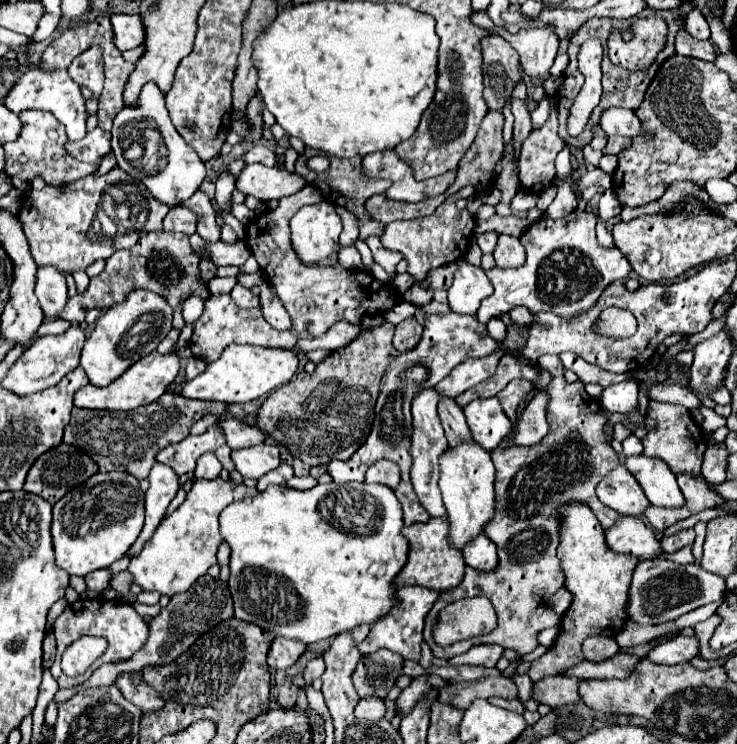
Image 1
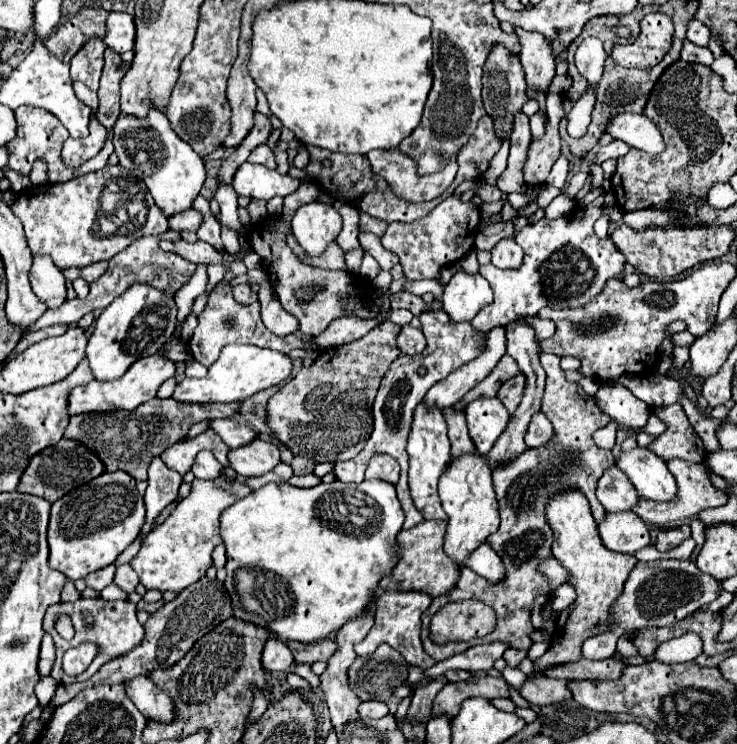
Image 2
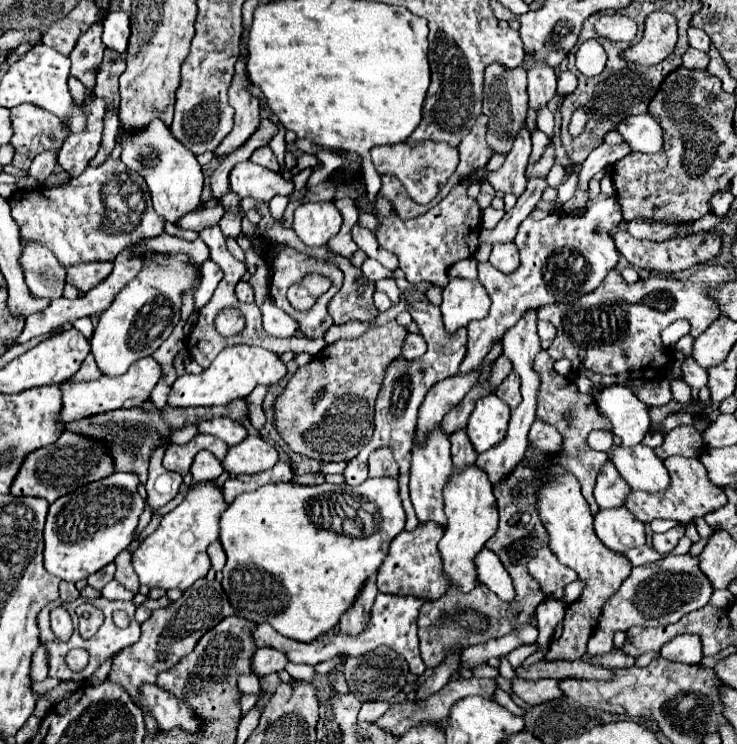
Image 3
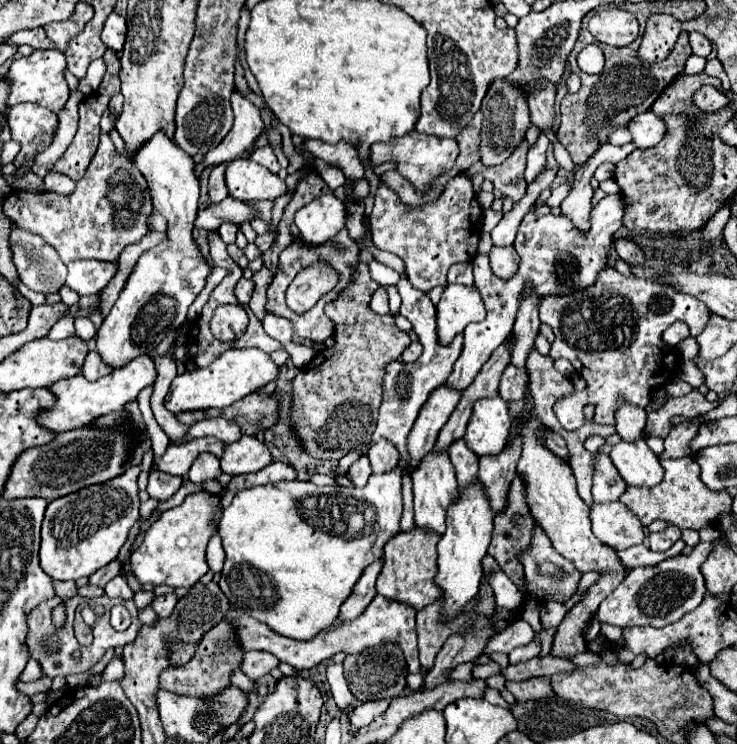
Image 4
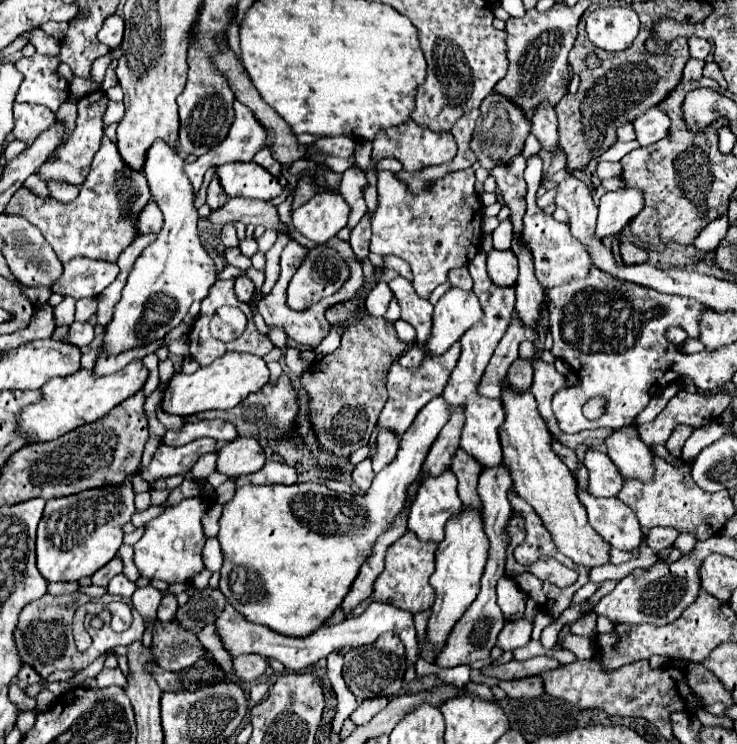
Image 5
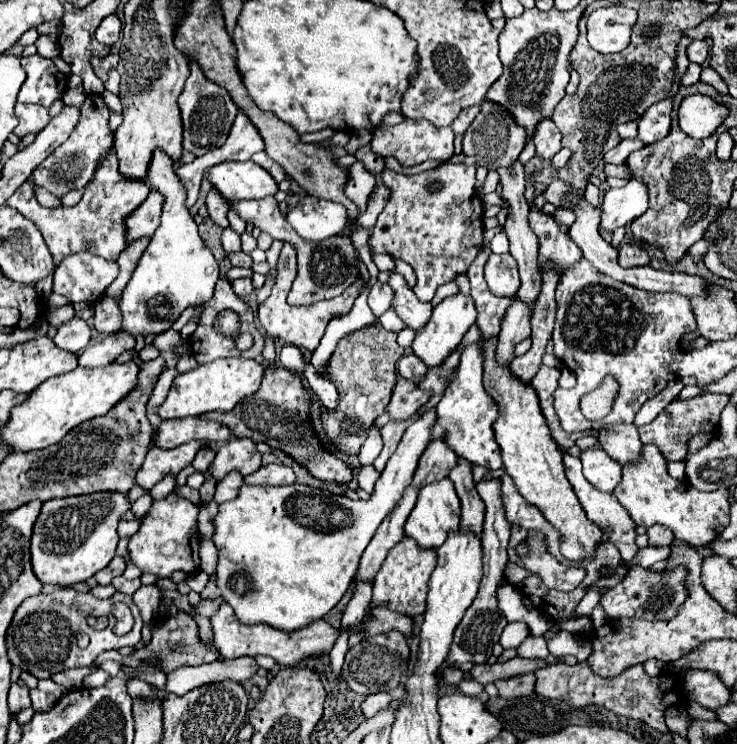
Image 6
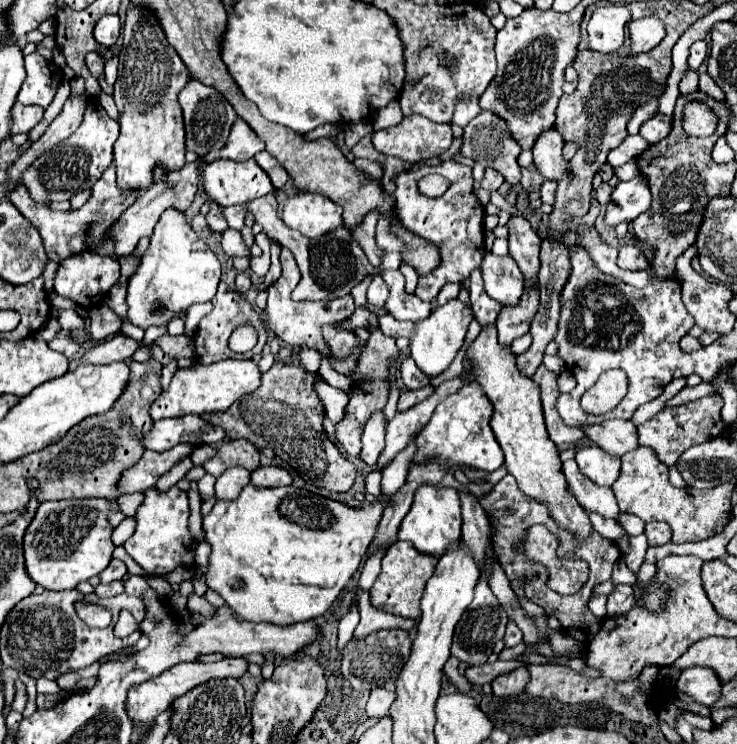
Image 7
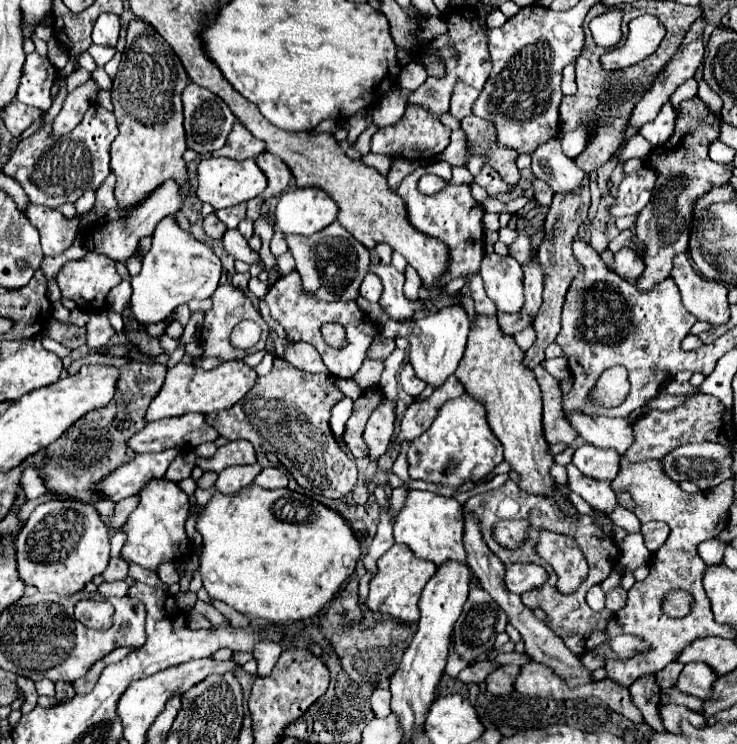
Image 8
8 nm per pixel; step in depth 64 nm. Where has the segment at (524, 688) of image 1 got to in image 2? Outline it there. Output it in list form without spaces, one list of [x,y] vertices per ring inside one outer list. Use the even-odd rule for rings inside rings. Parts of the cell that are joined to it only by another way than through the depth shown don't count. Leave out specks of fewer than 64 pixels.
[[[507,666],[502,671],[504,679],[512,685],[518,692],[521,685],[528,679],[528,676],[521,672],[518,668]]]

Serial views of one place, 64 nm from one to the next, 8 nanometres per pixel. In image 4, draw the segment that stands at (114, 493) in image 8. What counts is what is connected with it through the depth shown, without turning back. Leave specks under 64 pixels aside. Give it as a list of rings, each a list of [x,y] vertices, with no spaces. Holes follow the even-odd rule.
[[[212,436],[196,438],[196,440],[190,440],[184,444],[170,444],[170,448],[166,448],[164,456],[160,460],[156,460],[156,468],[160,468],[162,472],[176,474],[176,476],[186,476],[198,454],[210,452],[220,458],[224,454],[224,448],[226,448],[224,442],[220,442]]]

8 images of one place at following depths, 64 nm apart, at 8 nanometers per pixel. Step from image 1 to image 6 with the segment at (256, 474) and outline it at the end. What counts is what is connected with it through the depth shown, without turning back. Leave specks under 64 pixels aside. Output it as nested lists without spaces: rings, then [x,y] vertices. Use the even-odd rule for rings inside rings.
[[[230,438],[220,450],[216,452],[216,458],[210,466],[210,472],[216,478],[224,478],[230,472],[240,474],[252,474],[262,466],[262,454],[256,450],[254,440],[248,438]]]

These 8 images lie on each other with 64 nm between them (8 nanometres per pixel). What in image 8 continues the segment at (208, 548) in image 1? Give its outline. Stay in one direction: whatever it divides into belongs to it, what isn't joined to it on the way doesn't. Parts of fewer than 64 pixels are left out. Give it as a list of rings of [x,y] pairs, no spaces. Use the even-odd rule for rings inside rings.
[[[152,480],[144,486],[144,492],[140,492],[140,504],[138,508],[130,514],[126,520],[124,528],[128,534],[128,540],[122,548],[122,558],[140,564],[142,568],[148,570],[158,570],[162,562],[174,562],[174,560],[184,560],[190,556],[192,546],[188,542],[184,524],[190,514],[190,504],[188,504],[188,494],[178,488],[174,482],[164,482],[164,480]]]

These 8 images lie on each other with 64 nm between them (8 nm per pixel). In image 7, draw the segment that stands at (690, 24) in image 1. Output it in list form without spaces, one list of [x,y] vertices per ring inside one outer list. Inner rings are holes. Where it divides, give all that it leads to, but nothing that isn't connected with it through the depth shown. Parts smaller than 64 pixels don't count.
[[[694,42],[694,44],[690,46],[690,56],[688,56],[688,66],[690,66],[690,70],[696,70],[696,68],[706,60],[706,52],[708,52],[706,42]]]

